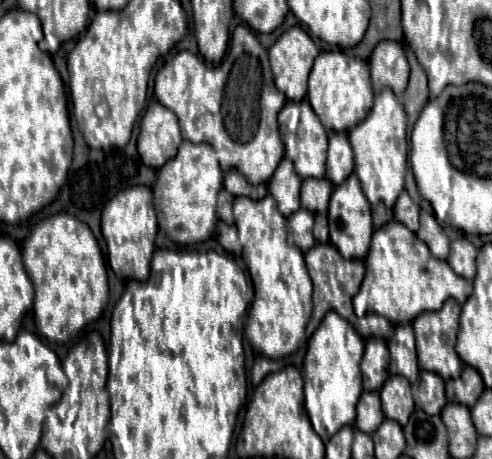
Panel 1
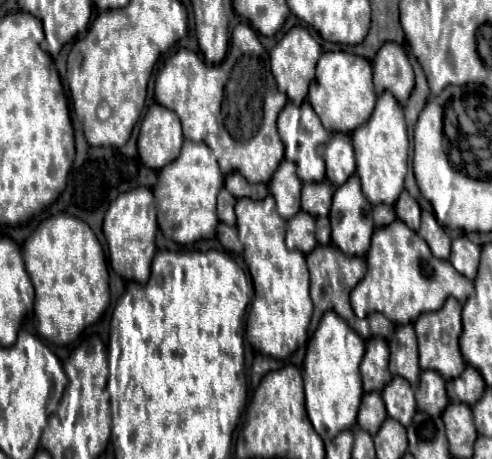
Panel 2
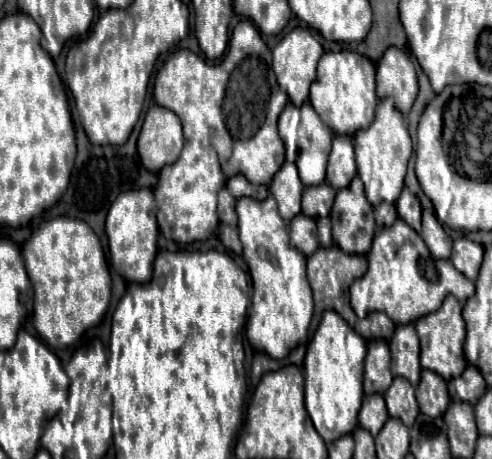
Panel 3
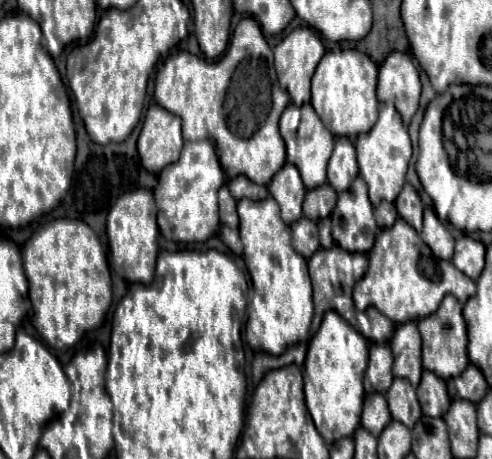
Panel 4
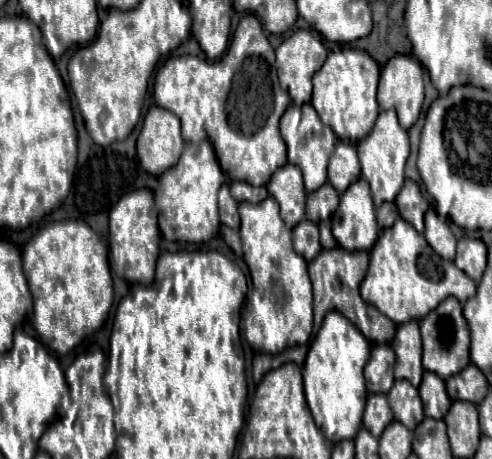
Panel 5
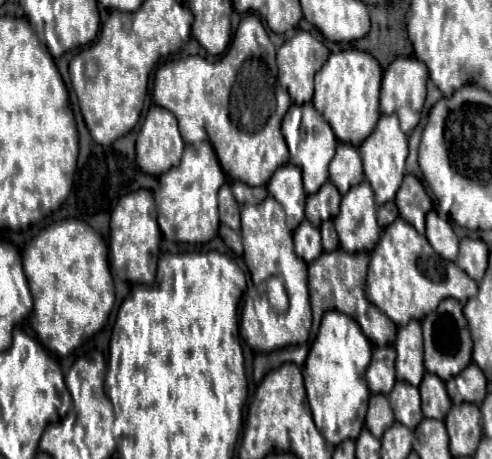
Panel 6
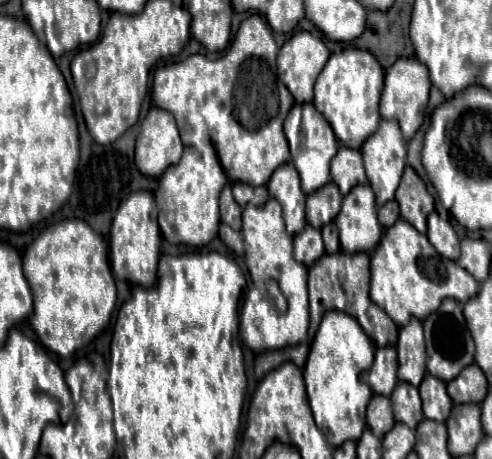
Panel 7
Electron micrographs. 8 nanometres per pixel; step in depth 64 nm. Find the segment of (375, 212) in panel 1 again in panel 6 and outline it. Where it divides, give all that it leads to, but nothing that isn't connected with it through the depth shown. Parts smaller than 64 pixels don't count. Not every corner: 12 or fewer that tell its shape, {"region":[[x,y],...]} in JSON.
{"region":[[394,202],[380,206],[378,220],[386,228],[398,218]]}

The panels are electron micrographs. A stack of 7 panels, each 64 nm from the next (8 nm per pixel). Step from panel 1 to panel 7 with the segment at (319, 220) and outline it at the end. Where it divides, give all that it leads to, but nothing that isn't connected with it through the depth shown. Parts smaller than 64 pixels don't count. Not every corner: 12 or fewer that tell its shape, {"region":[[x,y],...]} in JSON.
{"region":[[334,222],[322,226],[326,252],[338,252],[338,232]]}

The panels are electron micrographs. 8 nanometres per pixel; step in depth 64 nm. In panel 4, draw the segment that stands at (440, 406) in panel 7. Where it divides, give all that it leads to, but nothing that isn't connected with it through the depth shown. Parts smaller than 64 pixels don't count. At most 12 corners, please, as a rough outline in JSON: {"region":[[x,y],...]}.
{"region":[[422,372],[416,394],[424,416],[444,416],[446,382]]}

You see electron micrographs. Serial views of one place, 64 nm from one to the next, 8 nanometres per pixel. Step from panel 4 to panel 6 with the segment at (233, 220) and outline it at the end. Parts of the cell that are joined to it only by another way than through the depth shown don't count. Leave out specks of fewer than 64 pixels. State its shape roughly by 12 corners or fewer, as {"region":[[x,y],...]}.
{"region":[[228,184],[218,192],[220,222],[240,230],[238,202]]}

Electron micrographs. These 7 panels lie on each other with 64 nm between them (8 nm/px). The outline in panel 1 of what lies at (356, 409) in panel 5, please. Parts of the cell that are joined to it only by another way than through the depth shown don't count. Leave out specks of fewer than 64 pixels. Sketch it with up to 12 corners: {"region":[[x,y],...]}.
{"region":[[328,312],[301,369],[322,438],[356,418],[364,338]]}

